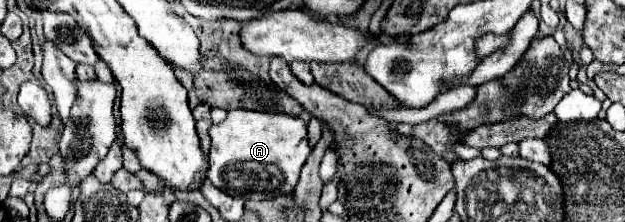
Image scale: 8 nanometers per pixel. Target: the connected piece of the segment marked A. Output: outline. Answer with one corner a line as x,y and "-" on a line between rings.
229,110
221,124
209,128
209,180
233,198
275,200
291,192
299,180
305,158
311,154
307,124
293,116
275,116
253,110

